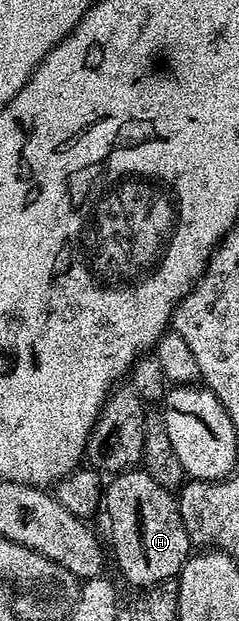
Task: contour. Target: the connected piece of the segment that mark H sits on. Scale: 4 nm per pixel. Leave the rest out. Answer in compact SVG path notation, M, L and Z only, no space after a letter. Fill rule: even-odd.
M132 470L118 473L115 480L105 488L105 512L111 519L111 544L115 547L115 564L119 572L138 590L152 588L154 584L164 584L166 580L178 577L183 563L192 555L193 545L185 530L185 522L179 513L179 501L170 488L153 482L146 470Z

